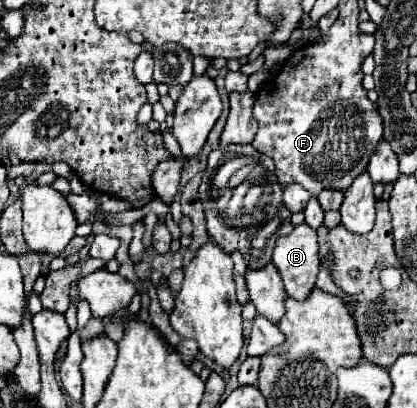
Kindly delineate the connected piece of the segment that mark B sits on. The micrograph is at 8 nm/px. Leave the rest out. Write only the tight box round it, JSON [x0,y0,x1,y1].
[274,223,320,301]

